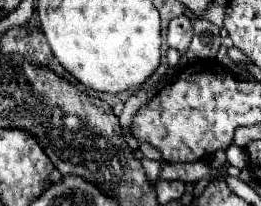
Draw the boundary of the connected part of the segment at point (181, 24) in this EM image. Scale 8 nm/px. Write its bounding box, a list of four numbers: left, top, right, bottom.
[167,16,193,54]

